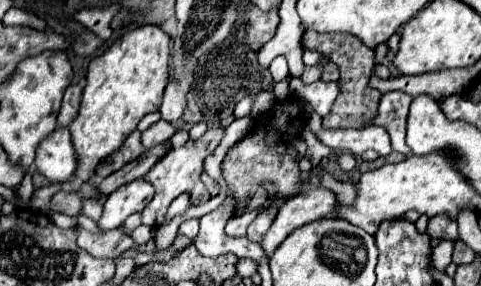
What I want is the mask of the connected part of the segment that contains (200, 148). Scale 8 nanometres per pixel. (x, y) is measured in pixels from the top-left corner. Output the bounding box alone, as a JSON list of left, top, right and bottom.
[142,123,226,229]

